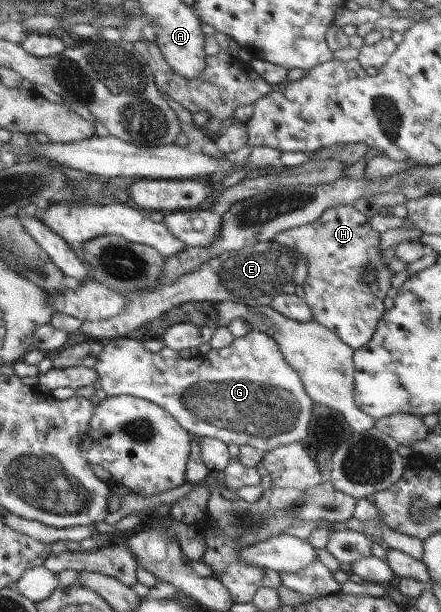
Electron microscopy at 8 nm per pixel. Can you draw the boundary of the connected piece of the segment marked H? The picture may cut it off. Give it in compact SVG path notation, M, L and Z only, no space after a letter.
M339 204L321 212L319 219L299 227L281 231L274 236L280 245L297 251L307 263L307 278L303 285L305 303L311 307L313 320L333 331L343 343L354 350L363 347L375 333L377 322L385 311L383 299L391 289L391 279L396 274L389 268L390 252L381 249L379 231L371 226L369 218L354 205Z

